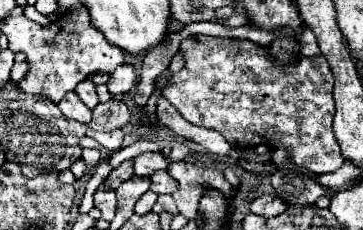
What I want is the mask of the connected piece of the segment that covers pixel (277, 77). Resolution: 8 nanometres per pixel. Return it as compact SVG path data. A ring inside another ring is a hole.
M189 36L181 42L185 66L163 88L163 96L181 110L181 116L197 126L217 130L233 148L253 148L265 144L269 148L285 146L293 154L293 162L315 174L335 172L343 164L339 142L333 134L333 74L323 56L299 56L297 64L277 66L275 60L253 42L233 42L229 38Z

